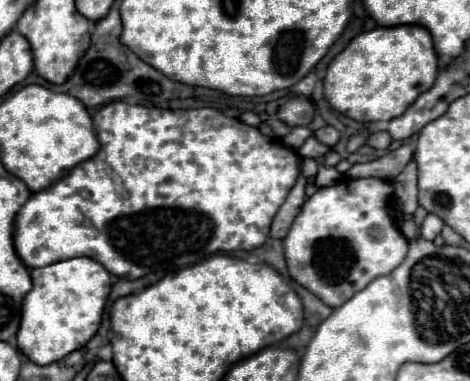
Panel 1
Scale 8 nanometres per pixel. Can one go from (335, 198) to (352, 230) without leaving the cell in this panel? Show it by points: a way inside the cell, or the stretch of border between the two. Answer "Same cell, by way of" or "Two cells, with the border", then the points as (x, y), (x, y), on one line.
Same cell, by way of (340, 212)

